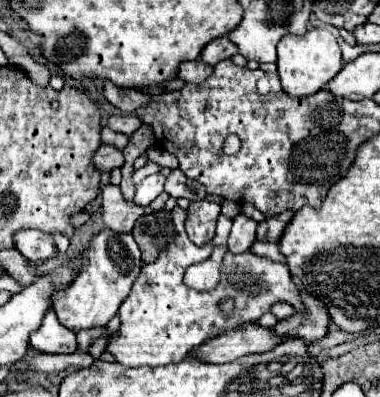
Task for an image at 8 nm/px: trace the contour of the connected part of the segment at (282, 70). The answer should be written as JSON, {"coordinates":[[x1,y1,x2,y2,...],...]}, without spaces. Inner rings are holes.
{"coordinates":[[312,28,304,36,284,36,278,42,278,76,282,80,282,90,290,96,308,96,322,90,340,68,340,46,326,28]]}

